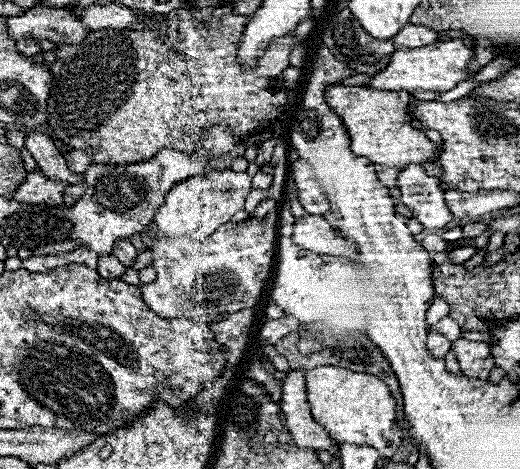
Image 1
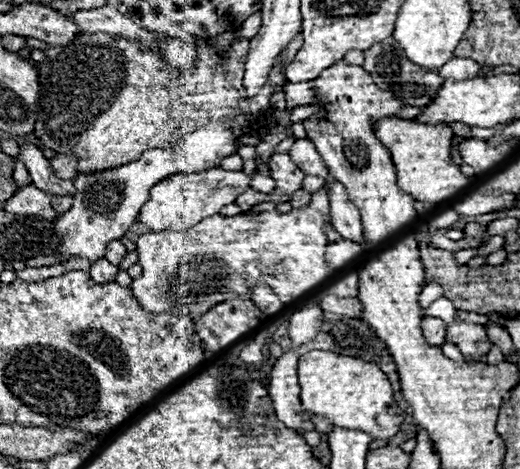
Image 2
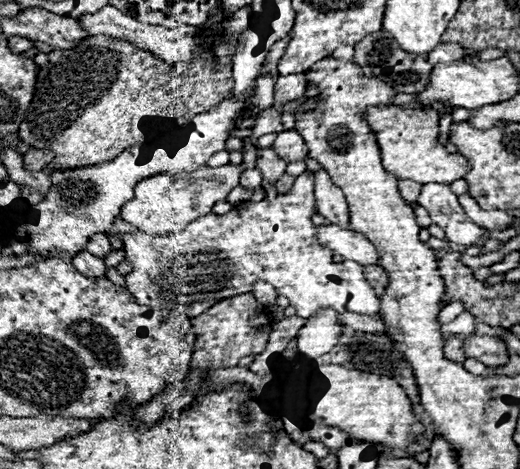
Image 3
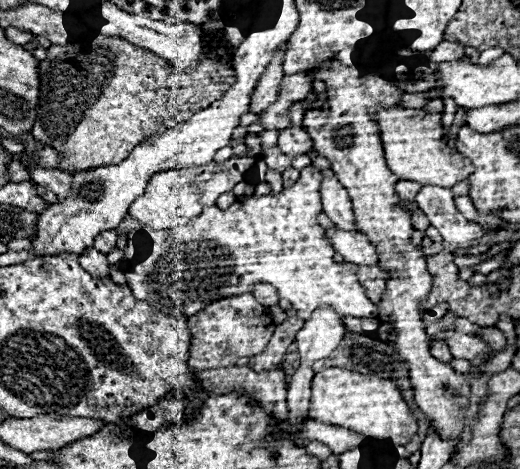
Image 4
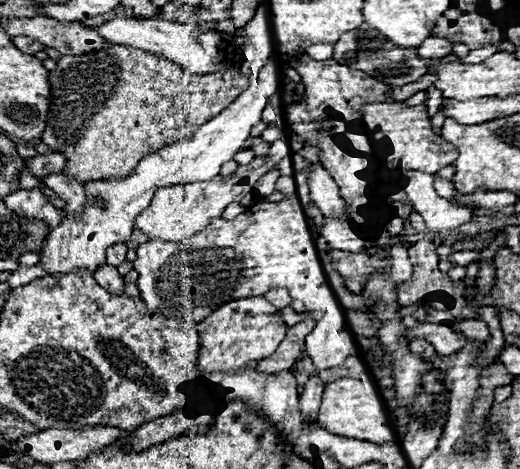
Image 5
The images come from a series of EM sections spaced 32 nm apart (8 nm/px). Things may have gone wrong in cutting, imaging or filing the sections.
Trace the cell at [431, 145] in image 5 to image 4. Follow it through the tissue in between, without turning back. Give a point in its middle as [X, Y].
[414, 148]

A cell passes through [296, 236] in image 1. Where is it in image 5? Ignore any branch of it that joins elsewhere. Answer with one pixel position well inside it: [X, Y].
[342, 236]

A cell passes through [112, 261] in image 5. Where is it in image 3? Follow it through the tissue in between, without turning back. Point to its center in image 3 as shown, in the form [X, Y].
[100, 246]

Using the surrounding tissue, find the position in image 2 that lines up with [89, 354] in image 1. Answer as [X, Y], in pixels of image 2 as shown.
[77, 357]

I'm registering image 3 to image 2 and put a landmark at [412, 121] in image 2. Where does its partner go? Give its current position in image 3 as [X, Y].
[398, 106]

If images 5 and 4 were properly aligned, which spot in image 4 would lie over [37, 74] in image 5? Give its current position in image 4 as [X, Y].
[30, 65]

